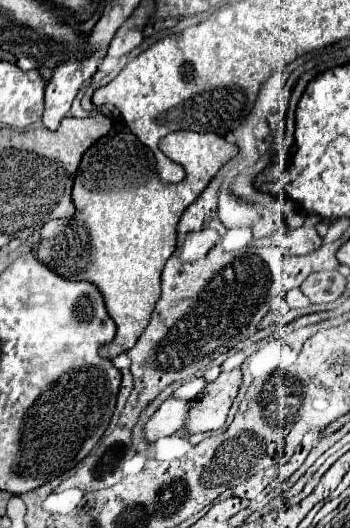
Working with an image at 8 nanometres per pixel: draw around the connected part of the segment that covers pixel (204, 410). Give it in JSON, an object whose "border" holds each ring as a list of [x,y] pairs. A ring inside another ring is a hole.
{"border":[[[235,368],[231,372],[221,372],[221,376],[207,384],[197,398],[193,398],[191,408],[189,408],[189,418],[187,418],[187,432],[197,434],[197,432],[209,432],[209,430],[219,430],[225,420],[227,412],[239,392],[241,386],[241,368]]]}

